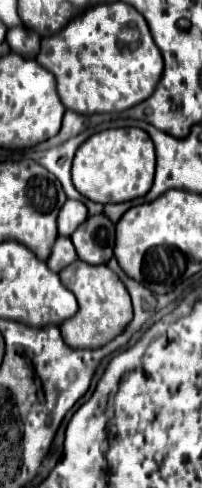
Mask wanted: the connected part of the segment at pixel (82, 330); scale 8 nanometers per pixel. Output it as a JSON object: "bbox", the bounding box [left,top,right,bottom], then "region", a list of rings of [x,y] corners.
{"bbox":[60,261,132,349],"region":[[[74,261],[60,271],[62,283],[76,295],[78,313],[60,323],[64,341],[72,349],[96,349],[112,341],[132,319],[132,303],[124,283],[108,265],[88,265],[84,261]]]}

